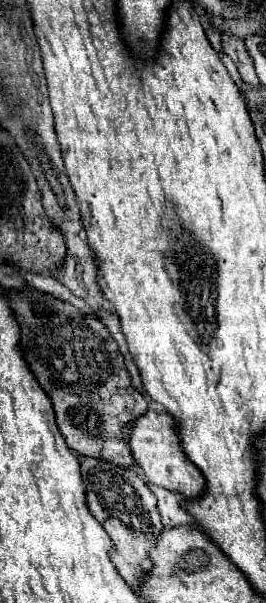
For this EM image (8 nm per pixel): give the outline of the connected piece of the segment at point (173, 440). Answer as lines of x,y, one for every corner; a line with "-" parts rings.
148,411
140,419
136,419
134,427
132,427
132,435
130,435
130,449
132,449
132,455
134,455
138,469
144,473
144,477
152,485
160,485
160,487
170,489
174,493
180,493
188,499
196,499
204,493
204,489
206,489
204,475
186,457
186,453
180,445
176,421
172,415
168,415
168,413
160,415
156,411

